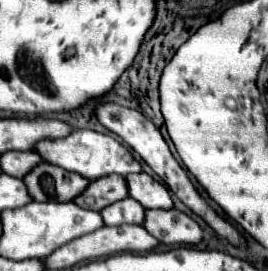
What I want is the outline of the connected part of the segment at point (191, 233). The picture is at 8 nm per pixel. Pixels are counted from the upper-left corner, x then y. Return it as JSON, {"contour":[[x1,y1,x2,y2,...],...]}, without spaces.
{"contour":[[169,208,169,210,145,210,145,212,147,212,147,216,143,220,143,228,151,236,155,236,161,244,167,244,167,246,169,244,197,244,203,238,201,226,181,210]]}

